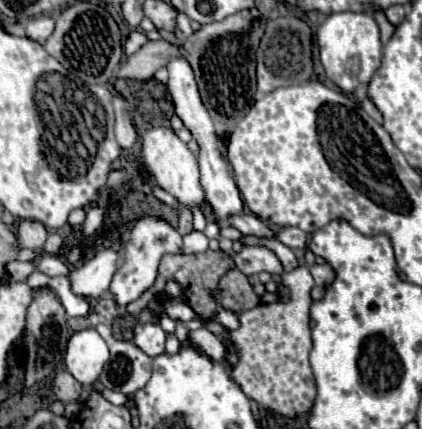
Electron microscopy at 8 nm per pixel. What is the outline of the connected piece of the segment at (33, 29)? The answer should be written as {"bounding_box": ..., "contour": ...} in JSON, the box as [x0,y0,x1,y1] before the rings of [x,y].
{"bounding_box":[27,16,55,44],"contour":[[[35,16],[27,22],[27,38],[45,44],[45,40],[53,34],[55,30],[55,20],[51,16]]]}

